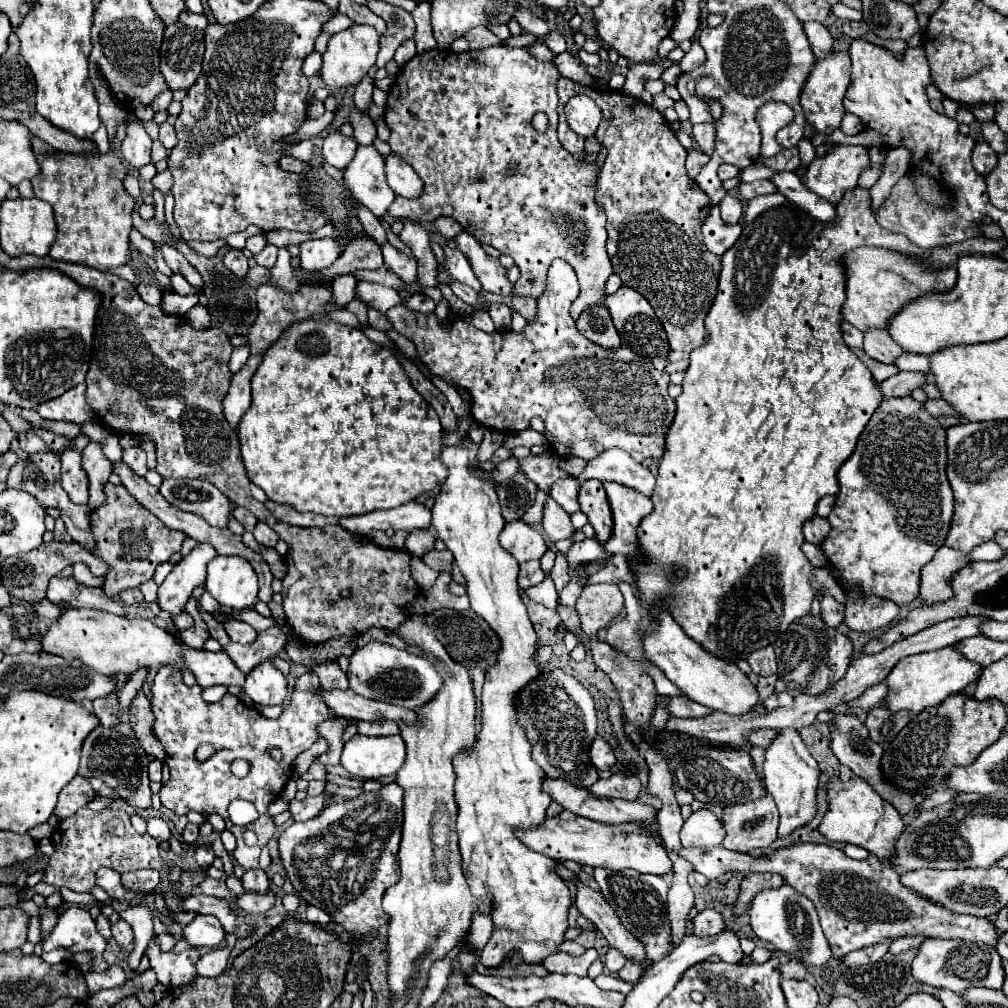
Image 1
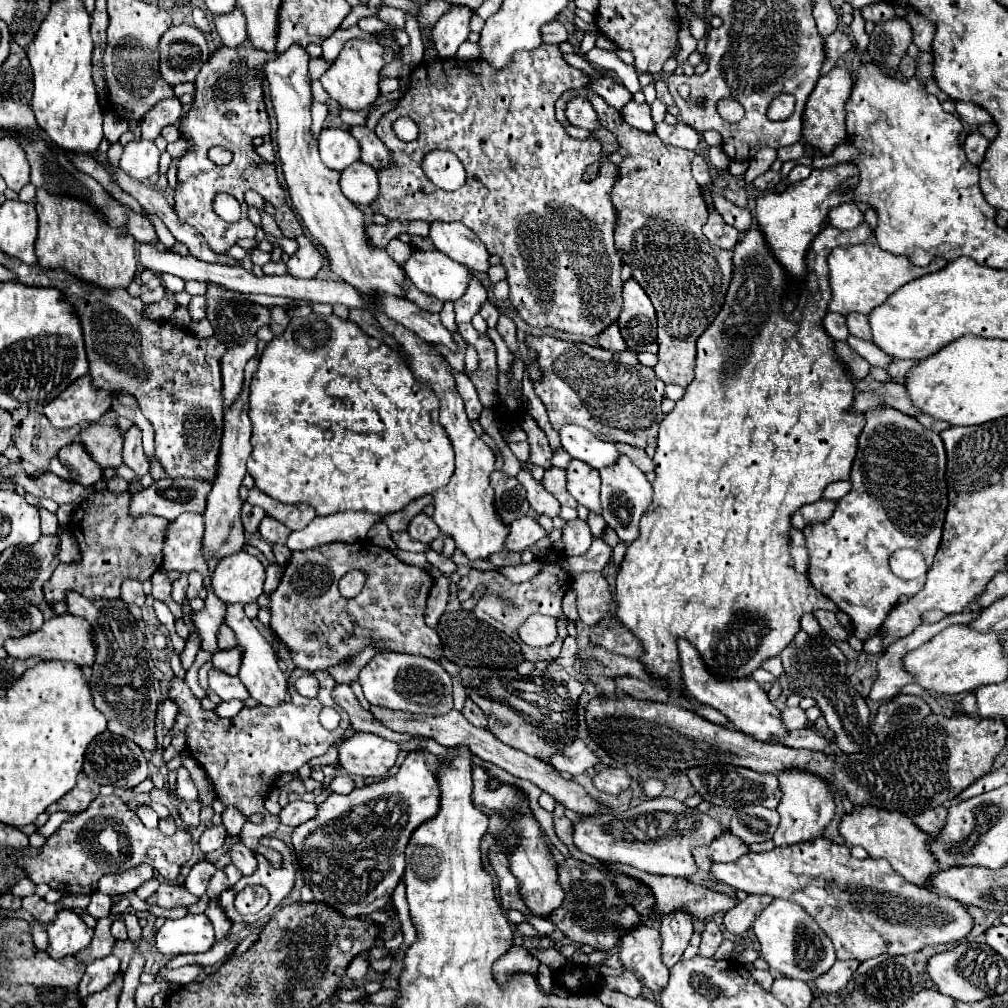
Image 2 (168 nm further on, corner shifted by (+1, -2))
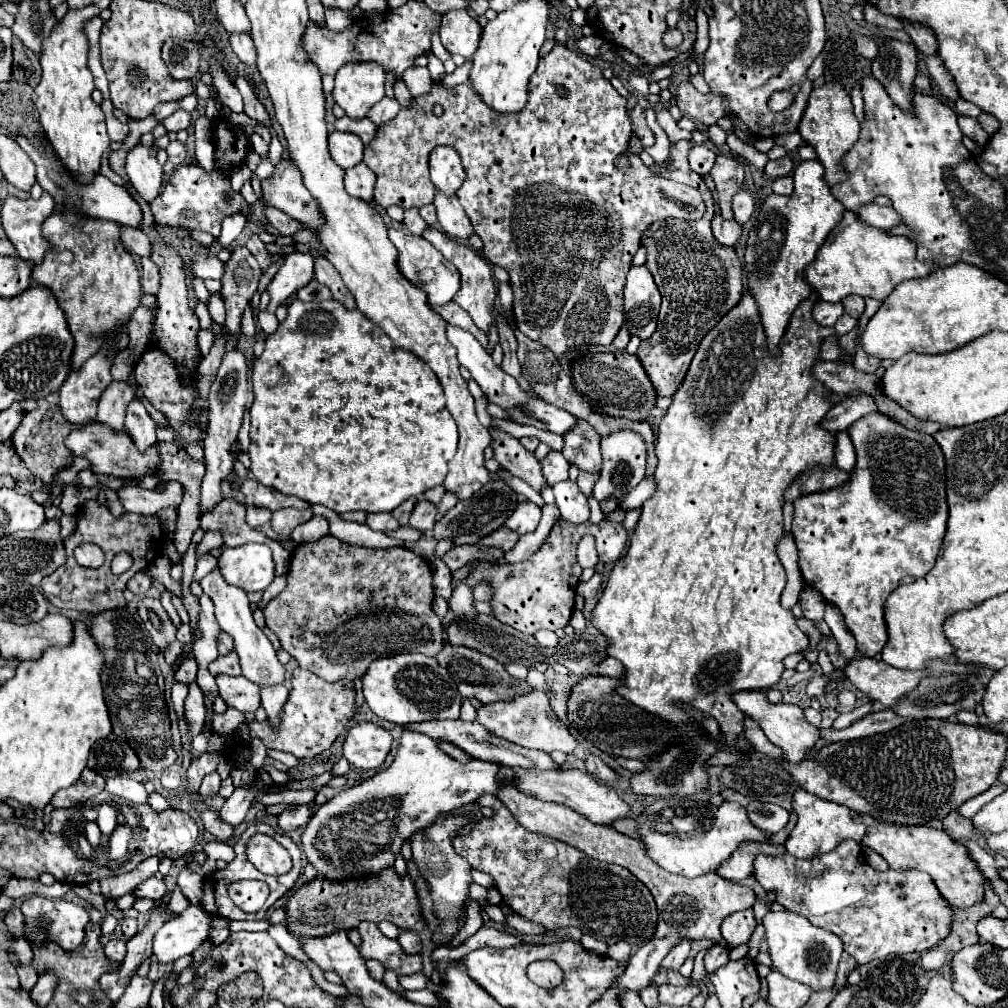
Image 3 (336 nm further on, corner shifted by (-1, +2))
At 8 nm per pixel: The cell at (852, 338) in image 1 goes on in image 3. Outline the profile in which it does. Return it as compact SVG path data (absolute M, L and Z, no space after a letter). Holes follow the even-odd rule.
M817 299L813 305L813 319L823 327L833 327L841 315L843 315L841 303L827 303L823 299Z

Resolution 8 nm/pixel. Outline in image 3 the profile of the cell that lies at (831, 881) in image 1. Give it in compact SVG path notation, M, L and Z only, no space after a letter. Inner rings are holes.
M843 841L843 843L839 843L833 851L823 853L823 855L817 855L817 857L813 857L813 859L795 859L795 857L789 855L789 853L781 855L781 857L779 857L779 855L777 855L777 857L757 855L757 859L755 859L755 879L757 879L767 891L777 891L777 903L781 903L787 911L793 911L793 913L797 913L797 915L803 915L803 917L809 919L813 925L835 933L835 935L843 941L845 951L847 951L859 965L869 963L869 961L873 961L873 959L887 957L887 955L891 955L891 953L923 953L923 951L935 947L937 941L945 939L945 937L949 935L949 931L951 931L953 909L951 909L951 907L947 905L947 901L939 895L939 891L937 891L931 875L921 873L921 871L905 871L905 873L899 873L899 871L893 871L893 869L889 869L889 871L885 871L885 873L879 873L879 871L871 869L871 867L865 863L863 851L859 849L859 843L857 843L857 841Z

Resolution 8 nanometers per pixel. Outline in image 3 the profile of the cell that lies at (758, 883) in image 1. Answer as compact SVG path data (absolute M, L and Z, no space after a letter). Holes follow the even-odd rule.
M739 911L739 913L733 913L729 915L723 925L721 925L721 933L723 933L723 939L727 941L727 945L733 949L733 947L739 947L743 943L747 943L755 931L755 917L753 917L753 911Z

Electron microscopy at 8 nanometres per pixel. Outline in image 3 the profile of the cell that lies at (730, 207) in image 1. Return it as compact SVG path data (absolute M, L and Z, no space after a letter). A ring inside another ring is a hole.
M717 155L717 161L711 169L711 175L715 179L715 187L717 187L717 193L719 193L721 217L733 219L731 199L743 187L743 181L745 181L743 163L739 163L733 157L727 157L727 155Z

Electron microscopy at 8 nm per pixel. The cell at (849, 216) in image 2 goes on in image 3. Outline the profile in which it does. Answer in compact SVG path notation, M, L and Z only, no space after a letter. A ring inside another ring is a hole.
M877 203L863 205L863 207L859 207L857 213L859 213L861 221L865 221L867 225L881 227L881 229L889 229L889 227L895 227L895 225L903 223L899 219L899 213L893 207L881 207Z

